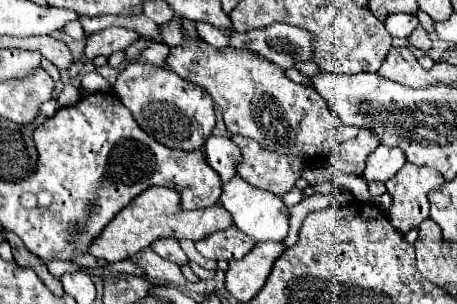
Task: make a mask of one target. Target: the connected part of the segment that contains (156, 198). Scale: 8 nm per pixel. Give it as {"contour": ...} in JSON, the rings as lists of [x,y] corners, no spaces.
{"contour":[[[153,186],[145,192],[141,192],[137,198],[133,198],[125,210],[121,210],[101,232],[101,236],[97,236],[93,240],[93,244],[89,246],[89,254],[99,258],[99,260],[107,260],[111,262],[119,262],[125,258],[135,256],[139,250],[151,246],[153,240],[157,238],[187,238],[187,240],[203,240],[205,236],[217,232],[217,230],[225,230],[233,226],[233,220],[229,216],[229,212],[225,212],[223,208],[219,208],[219,204],[215,204],[213,208],[203,208],[203,210],[181,210],[179,208],[179,194],[169,190],[169,188],[161,188],[161,186]]]}

